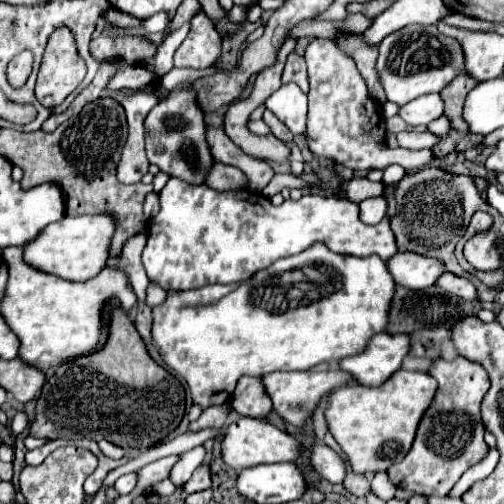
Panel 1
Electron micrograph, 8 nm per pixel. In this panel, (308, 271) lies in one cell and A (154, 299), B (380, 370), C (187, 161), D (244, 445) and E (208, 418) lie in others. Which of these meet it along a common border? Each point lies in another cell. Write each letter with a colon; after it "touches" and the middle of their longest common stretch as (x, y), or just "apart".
A: touches (162, 302)
B: touches (362, 350)
C: apart
D: apart
E: touches (215, 404)

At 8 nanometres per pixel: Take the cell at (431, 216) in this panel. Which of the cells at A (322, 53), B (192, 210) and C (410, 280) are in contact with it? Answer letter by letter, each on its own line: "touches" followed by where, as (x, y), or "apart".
A: touches (419, 169)
B: touches (395, 236)
C: touches (427, 256)

